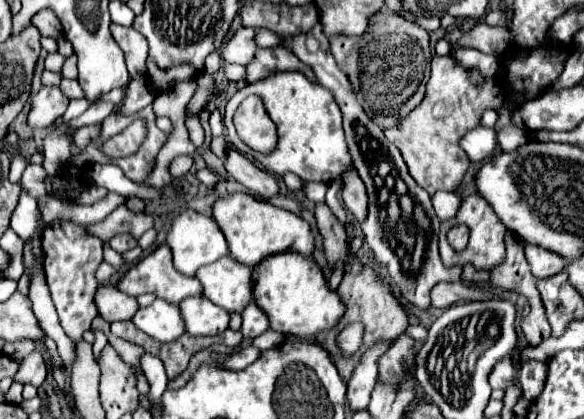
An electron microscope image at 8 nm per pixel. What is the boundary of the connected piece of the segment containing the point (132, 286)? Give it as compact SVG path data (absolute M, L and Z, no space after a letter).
M161 244L155 252L151 252L147 258L143 258L137 266L133 266L125 278L119 282L117 286L121 292L129 294L129 296L141 296L141 294L157 294L157 298L171 302L171 304L179 304L181 300L189 298L189 296L199 296L201 294L201 282L197 278L189 278L181 272L175 270L173 266L173 256L171 256L171 248L167 244Z

